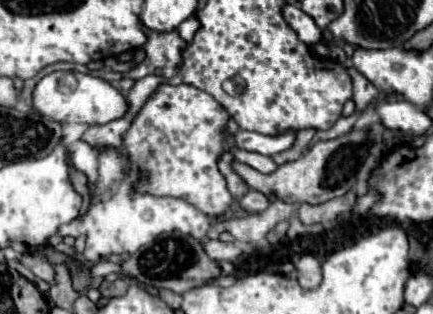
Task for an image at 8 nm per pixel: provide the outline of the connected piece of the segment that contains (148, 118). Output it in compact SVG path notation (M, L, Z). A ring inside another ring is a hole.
M185 83L159 85L123 137L123 153L127 153L145 175L135 189L153 195L181 197L207 215L227 211L231 195L217 169L227 121L229 115L209 93Z

